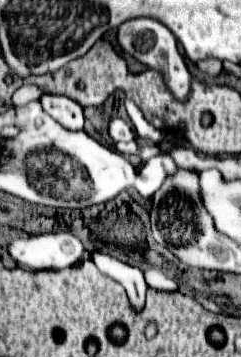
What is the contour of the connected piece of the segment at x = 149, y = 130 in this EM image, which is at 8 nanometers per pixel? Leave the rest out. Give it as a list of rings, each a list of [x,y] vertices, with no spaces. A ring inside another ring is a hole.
[[[125,101],[125,109],[127,109],[127,113],[129,113],[129,117],[131,117],[131,123],[133,123],[133,127],[135,127],[135,131],[137,131],[139,137],[149,139],[149,141],[153,141],[153,143],[161,143],[161,141],[163,141],[165,133],[161,133],[159,129],[155,129],[155,127],[143,117],[143,113],[139,111],[139,107],[137,107],[133,101]]]

